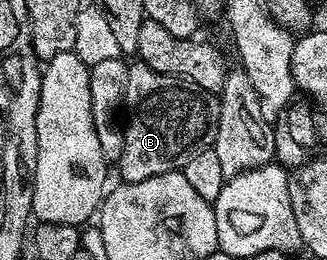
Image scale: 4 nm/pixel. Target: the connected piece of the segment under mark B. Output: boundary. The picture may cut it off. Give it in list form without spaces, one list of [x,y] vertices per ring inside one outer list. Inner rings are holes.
[[[136,60],[128,67],[128,83],[124,93],[123,105],[128,110],[128,123],[122,126],[124,147],[120,150],[120,174],[124,182],[141,182],[156,174],[163,174],[173,169],[172,162],[183,163],[185,157],[201,145],[204,133],[209,133],[214,122],[214,111],[218,106],[215,93],[205,92],[187,81],[171,74],[158,74],[145,62]]]

